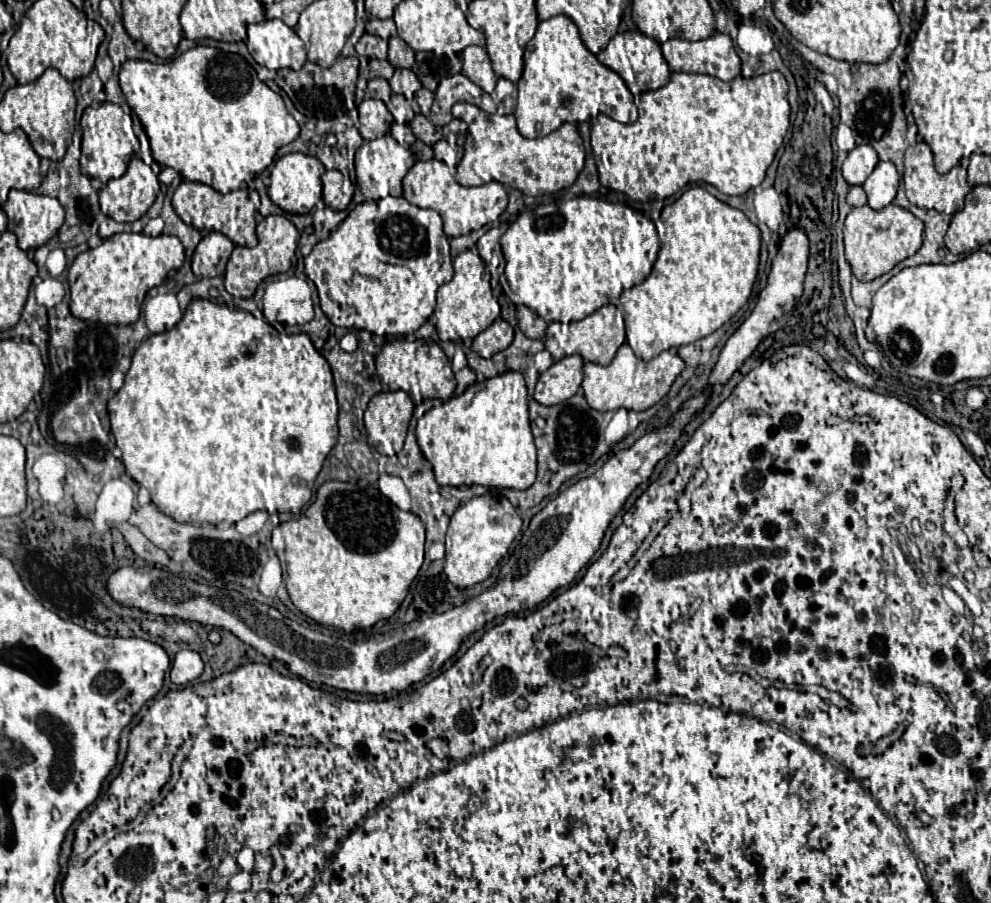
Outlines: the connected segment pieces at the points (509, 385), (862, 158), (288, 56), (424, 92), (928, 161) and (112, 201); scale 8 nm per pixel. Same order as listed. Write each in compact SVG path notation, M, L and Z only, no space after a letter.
M505 372L501 376L475 382L461 396L453 396L441 406L431 408L417 420L417 442L423 456L431 462L439 486L495 486L527 490L535 482L537 456L527 412L527 386L521 372Z
M867 144L855 146L843 162L843 178L849 184L863 184L867 176L873 172L873 168L877 166L877 162L879 158L877 152L873 152L873 148L869 148Z
M265 20L247 28L247 48L257 64L279 70L299 70L307 56L303 40L283 20Z
M421 88L421 90L415 94L415 98L419 105L421 114L423 114L423 116L429 116L434 101L434 93L427 88Z
M917 142L915 146L909 146L905 152L905 172L903 172L905 192L911 204L925 208L925 210L937 210L945 214L955 214L963 208L963 200L969 194L971 186L967 184L967 170L957 164L947 174L939 174L933 166L933 152L925 142Z
M133 158L121 178L99 190L101 212L117 222L135 222L155 202L157 192L159 180L153 170L141 158Z

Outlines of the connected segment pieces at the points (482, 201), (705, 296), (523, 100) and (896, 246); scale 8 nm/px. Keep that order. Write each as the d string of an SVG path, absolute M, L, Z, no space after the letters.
M439 160L415 162L403 180L403 196L419 208L437 210L443 218L443 232L449 238L457 238L469 234L471 230L479 230L485 224L497 220L507 208L507 192L503 184L489 182L483 186L461 186L455 180L455 172Z
M701 186L689 188L673 204L665 206L655 227L660 249L653 270L645 282L625 290L620 301L625 310L627 344L641 360L651 360L669 348L697 342L721 328L747 302L757 278L761 248L759 228L741 210L717 200Z
M553 16L549 20L539 22L535 36L525 46L523 58L525 58L525 70L523 70L521 80L517 82L515 118L517 118L517 128L525 138L547 136L565 122L579 124L589 121L599 114L607 114L609 118L613 118L617 122L635 122L637 120L637 106L635 106L633 94L625 86L623 78L617 72L613 72L611 68L603 66L597 60L597 56L585 48L585 44L579 38L579 30L571 18Z
M889 204L881 210L873 210L871 206L861 206L853 208L847 214L843 234L845 234L845 256L851 264L853 274L859 280L869 282L889 272L897 262L913 256L921 248L923 222L897 204Z

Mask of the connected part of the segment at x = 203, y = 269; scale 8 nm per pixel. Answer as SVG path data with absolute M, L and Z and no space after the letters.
M209 232L197 244L193 254L193 274L197 278L213 278L225 274L225 264L235 244L221 232Z

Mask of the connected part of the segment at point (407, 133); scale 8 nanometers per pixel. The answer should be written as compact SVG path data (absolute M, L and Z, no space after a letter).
M393 123L390 128L390 133L399 144L405 144L405 146L411 146L416 140L408 124Z

